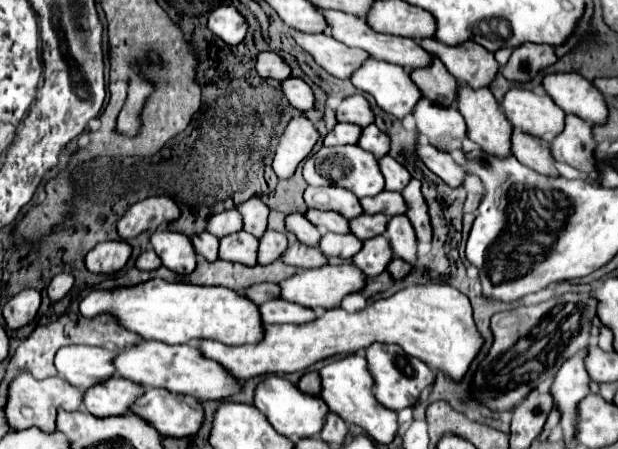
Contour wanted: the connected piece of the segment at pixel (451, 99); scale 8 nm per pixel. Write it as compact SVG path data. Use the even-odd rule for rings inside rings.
M434 59L432 67L416 69L410 73L412 81L420 87L422 95L440 107L454 107L458 93L458 79L448 73L448 69Z

